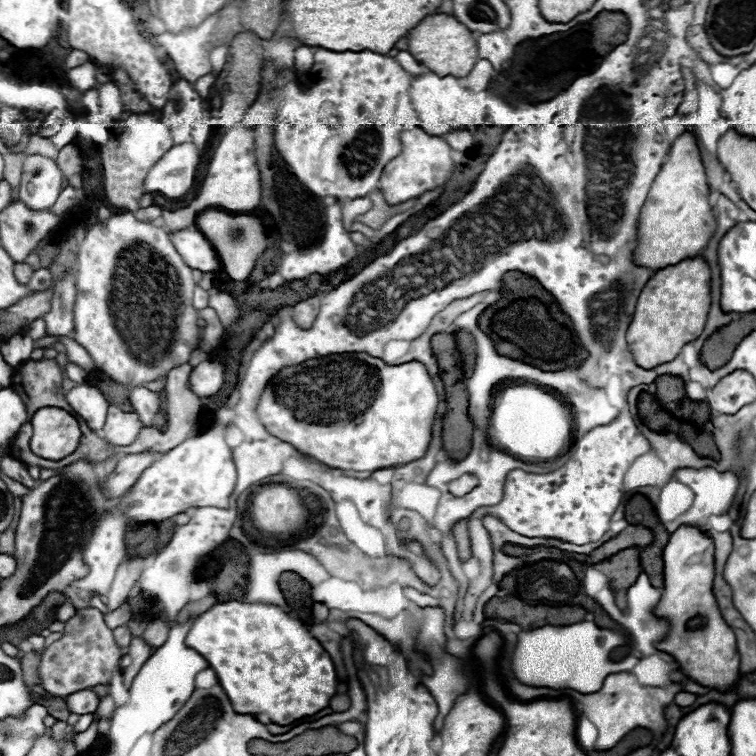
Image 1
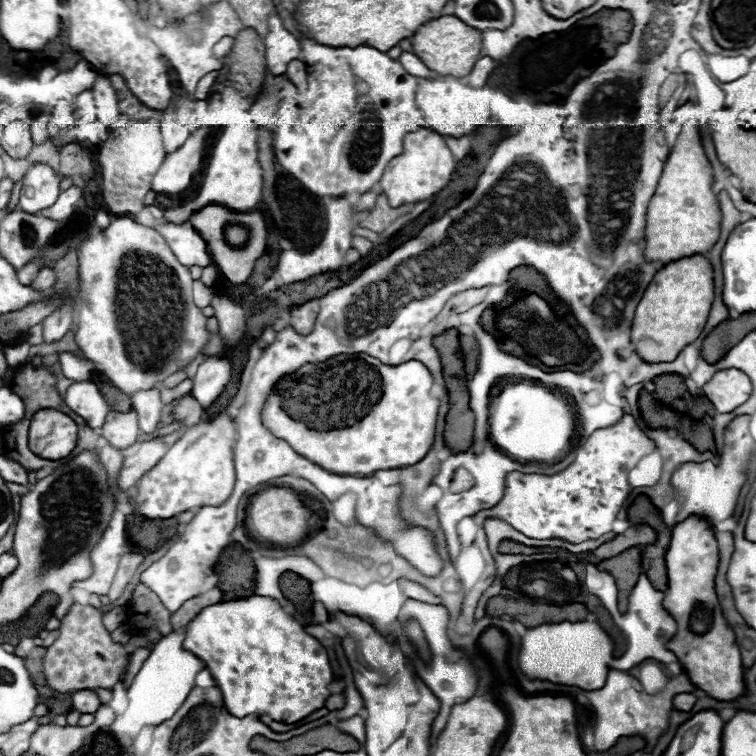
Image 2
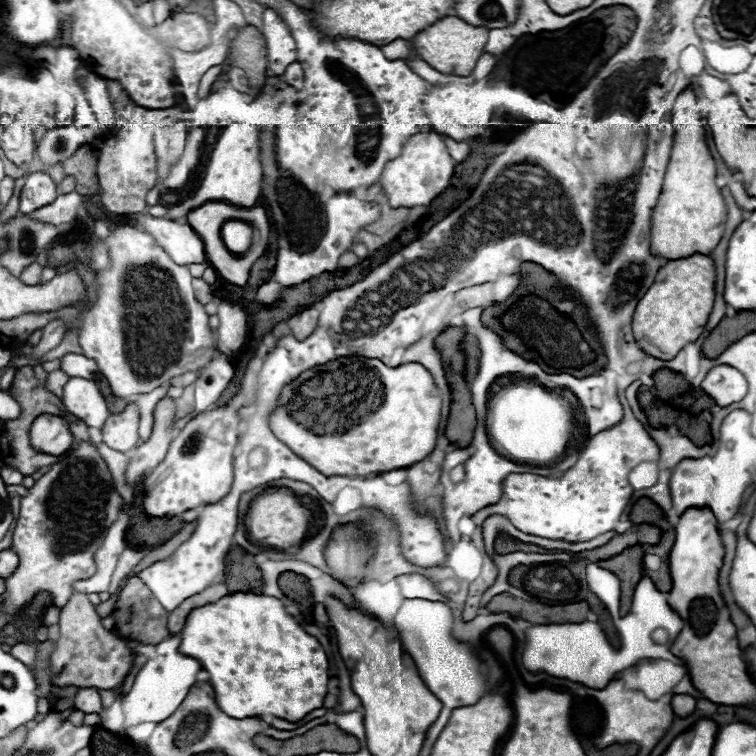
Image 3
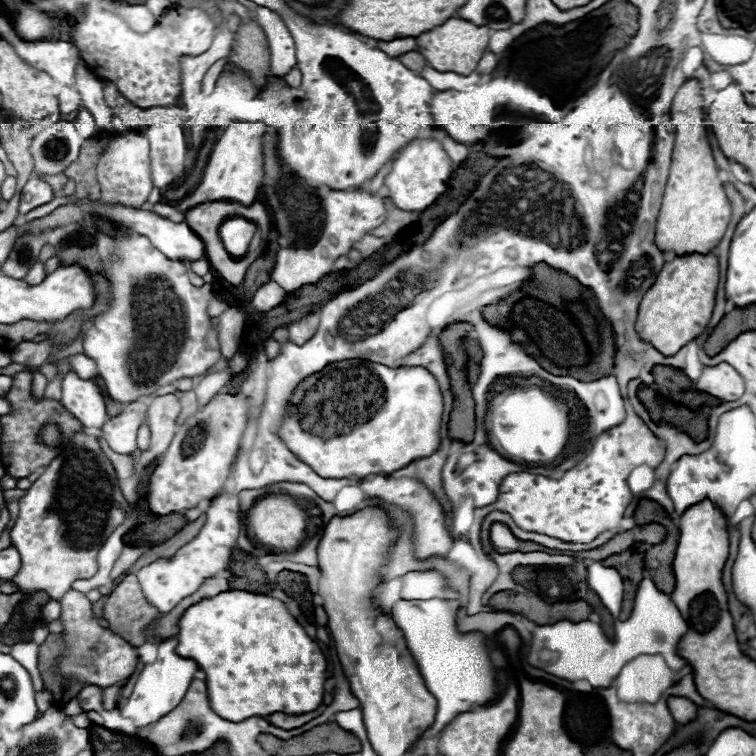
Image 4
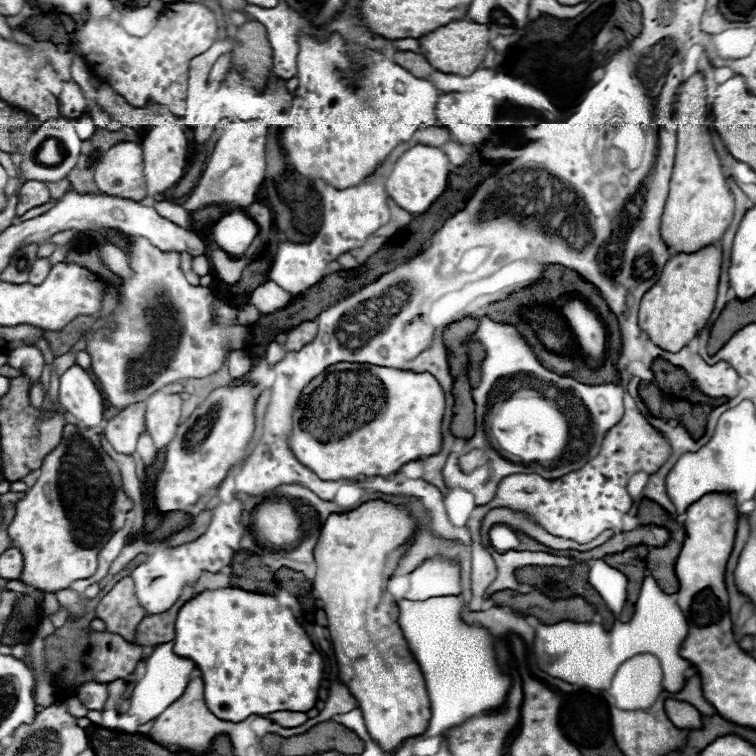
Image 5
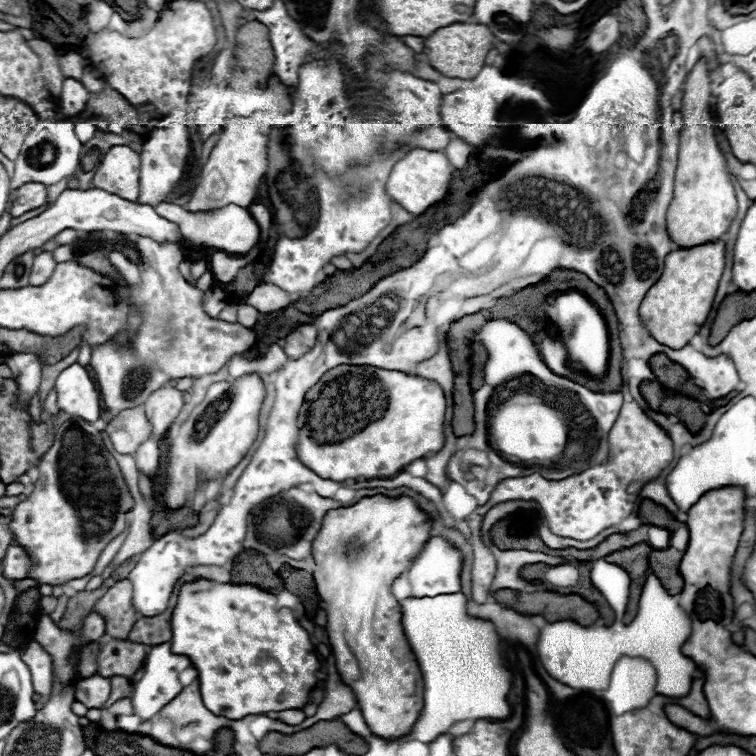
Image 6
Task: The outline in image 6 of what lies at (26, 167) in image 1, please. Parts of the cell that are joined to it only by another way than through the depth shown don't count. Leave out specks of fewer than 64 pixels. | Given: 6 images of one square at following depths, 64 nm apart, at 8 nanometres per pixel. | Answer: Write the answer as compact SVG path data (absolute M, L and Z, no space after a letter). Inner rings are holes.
M24 184L12 196L12 216L22 216L28 210L44 206L48 202L44 184Z

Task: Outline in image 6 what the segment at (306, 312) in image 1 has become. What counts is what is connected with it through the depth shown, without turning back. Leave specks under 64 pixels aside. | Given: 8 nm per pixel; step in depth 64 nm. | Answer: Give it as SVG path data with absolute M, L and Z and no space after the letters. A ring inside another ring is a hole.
M302 324L292 334L286 336L284 352L288 358L300 358L304 352L308 352L316 342L316 326L314 324Z

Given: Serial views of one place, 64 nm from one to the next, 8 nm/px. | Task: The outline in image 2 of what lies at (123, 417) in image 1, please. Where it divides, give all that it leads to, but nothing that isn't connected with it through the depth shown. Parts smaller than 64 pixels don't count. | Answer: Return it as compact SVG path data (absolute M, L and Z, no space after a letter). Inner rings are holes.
M110 410L106 416L106 424L102 426L102 436L108 440L110 446L124 450L138 440L138 414L130 412L116 412Z

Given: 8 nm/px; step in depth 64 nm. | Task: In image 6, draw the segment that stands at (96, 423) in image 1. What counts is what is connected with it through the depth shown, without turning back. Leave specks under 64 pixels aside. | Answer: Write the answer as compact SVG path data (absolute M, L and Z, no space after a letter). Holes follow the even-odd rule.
M78 362L60 372L54 382L58 392L58 408L70 416L80 416L86 422L100 418L100 392L96 390L88 370Z

